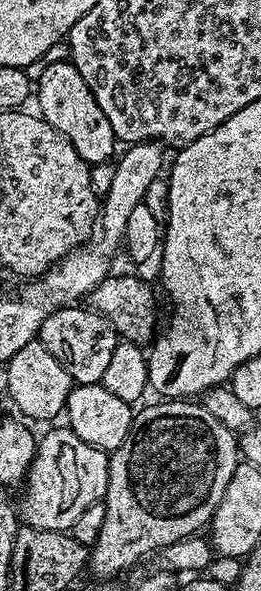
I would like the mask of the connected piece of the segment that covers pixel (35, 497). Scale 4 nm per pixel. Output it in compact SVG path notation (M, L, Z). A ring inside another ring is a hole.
M68 427L47 430L45 437L43 433L38 440L37 454L29 468L29 476L23 482L25 494L21 497L21 505L19 501L20 520L31 529L46 529L56 533L72 530L75 519L79 519L79 515L83 515L91 503L104 498L109 482L109 458L110 454L106 450L83 443L83 439L79 439L79 435L75 435Z

